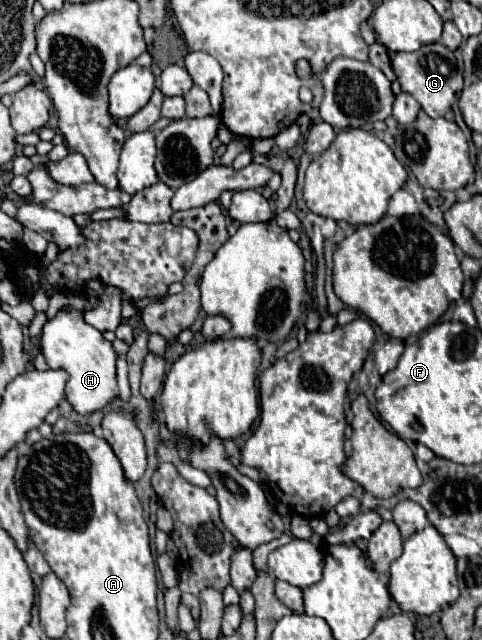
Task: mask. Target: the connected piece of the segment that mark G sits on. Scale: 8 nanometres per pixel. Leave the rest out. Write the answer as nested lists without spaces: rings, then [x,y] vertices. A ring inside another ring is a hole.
[[[438,42],[426,44],[416,52],[398,52],[392,58],[392,68],[402,90],[412,94],[428,116],[444,116],[462,90],[462,74],[456,68],[454,52]]]

